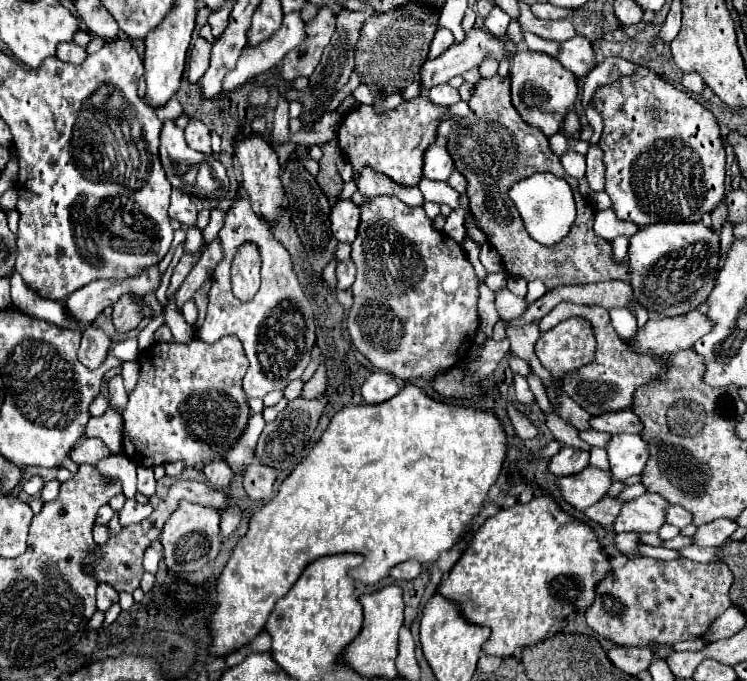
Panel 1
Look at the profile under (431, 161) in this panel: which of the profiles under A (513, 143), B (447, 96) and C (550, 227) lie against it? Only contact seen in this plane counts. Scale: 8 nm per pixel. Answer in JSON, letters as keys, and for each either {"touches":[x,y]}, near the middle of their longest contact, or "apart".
{"A":{"touches":[449,155]},"B":"apart","C":"apart"}

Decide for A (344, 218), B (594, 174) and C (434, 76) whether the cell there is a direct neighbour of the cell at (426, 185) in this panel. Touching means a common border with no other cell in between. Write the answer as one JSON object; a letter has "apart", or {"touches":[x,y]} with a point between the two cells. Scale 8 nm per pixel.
{"A":"apart","B":"apart","C":"apart"}

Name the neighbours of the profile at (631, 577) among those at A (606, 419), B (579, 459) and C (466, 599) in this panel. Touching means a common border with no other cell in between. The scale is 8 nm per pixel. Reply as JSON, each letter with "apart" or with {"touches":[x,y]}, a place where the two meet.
{"A":"apart","B":"apart","C":{"touches":[594,590]}}

